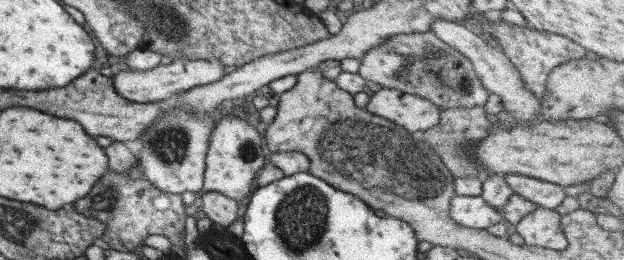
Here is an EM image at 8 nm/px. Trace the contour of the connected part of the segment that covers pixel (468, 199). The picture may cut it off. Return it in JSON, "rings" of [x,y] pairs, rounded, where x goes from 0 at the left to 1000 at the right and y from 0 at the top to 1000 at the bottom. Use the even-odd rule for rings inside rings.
{"rings":[[[726,754],[721,831],[742,873],[776,888],[806,850],[806,812],[787,796],[768,754]]]}

